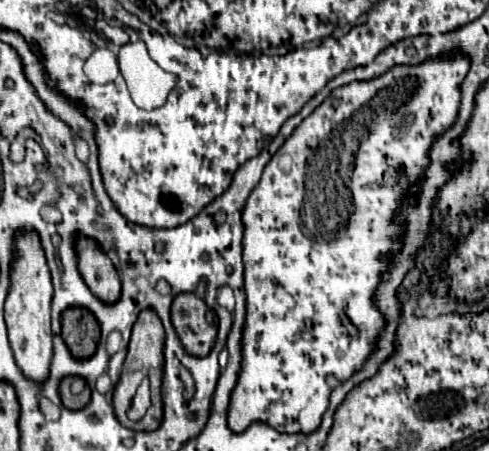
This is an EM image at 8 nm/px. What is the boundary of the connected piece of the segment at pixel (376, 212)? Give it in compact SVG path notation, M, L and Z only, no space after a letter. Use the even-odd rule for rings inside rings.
M457 52L425 60L419 66L395 66L369 82L351 82L349 86L341 86L339 100L335 102L333 98L327 98L309 118L301 122L301 126L265 166L261 182L247 198L243 210L247 320L241 340L241 374L229 406L231 430L245 430L245 426L253 422L269 422L269 426L279 432L307 434L309 430L317 430L321 416L329 406L329 378L351 378L371 354L373 342L385 326L385 320L373 302L373 292L387 268L385 260L379 258L401 248L397 236L403 224L393 222L393 216L399 208L403 178L417 176L425 164L429 164L429 146L433 138L453 124L461 100L459 86L467 70L469 58ZM353 168L359 168L359 196L353 196ZM391 172L399 172L401 176L389 178ZM353 206L355 216L367 218L369 236L341 236ZM335 238L339 238L337 244L331 242Z

